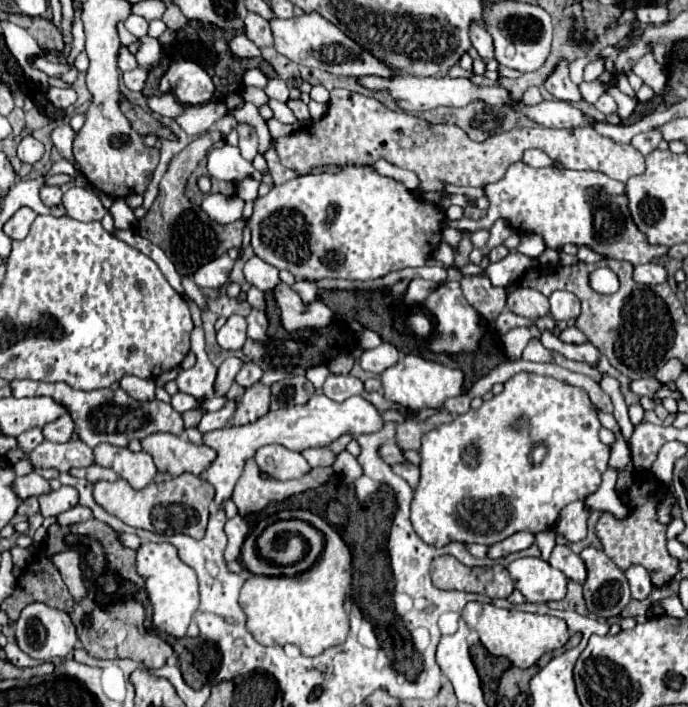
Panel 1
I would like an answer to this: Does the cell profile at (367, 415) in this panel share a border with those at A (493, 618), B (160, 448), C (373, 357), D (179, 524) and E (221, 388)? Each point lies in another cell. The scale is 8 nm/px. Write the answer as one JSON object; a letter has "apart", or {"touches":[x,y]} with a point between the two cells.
{"A":"apart","B":{"touches":[212,460]},"C":"apart","D":{"touches":[212,488]},"E":"apart"}

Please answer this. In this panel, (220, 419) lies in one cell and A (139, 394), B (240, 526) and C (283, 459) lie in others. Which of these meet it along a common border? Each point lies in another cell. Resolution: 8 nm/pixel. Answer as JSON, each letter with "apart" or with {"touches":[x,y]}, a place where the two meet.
{"A":"apart","B":"apart","C":"apart"}

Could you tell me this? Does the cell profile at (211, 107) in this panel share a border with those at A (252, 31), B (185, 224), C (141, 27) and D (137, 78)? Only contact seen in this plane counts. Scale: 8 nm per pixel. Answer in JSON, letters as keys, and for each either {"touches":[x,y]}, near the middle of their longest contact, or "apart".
{"A":"apart","B":{"touches":[202,133]},"C":"apart","D":"apart"}

